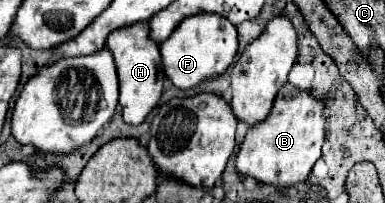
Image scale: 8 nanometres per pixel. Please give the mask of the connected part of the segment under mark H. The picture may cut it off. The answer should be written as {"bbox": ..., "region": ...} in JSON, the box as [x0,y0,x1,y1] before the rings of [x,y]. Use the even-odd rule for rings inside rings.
{"bbox":[107,23,163,125],"region":[[[135,23],[131,27],[123,27],[113,31],[107,37],[107,49],[111,51],[119,75],[119,105],[121,115],[127,125],[141,125],[145,117],[157,107],[163,91],[163,75],[161,75],[161,55],[155,43],[147,39],[147,23]]]}

